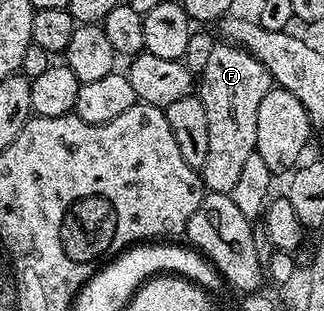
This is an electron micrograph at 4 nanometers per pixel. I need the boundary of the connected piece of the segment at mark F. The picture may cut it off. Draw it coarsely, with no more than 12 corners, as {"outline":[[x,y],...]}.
{"outline":[[217,44],[198,72],[209,128],[200,178],[231,194],[256,152],[274,83],[243,46]]}

